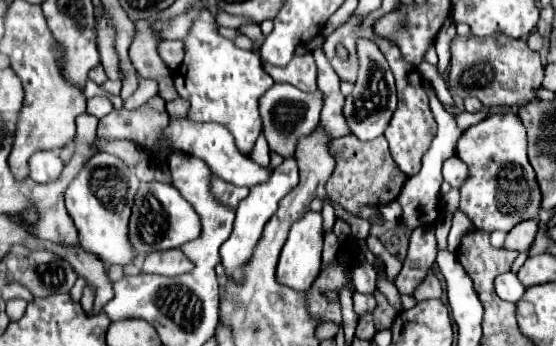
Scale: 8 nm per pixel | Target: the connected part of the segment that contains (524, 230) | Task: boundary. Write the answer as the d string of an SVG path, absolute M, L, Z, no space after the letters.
M524 220L508 232L504 248L506 250L516 250L516 252L528 252L534 244L536 232L538 232L538 222L536 220Z

